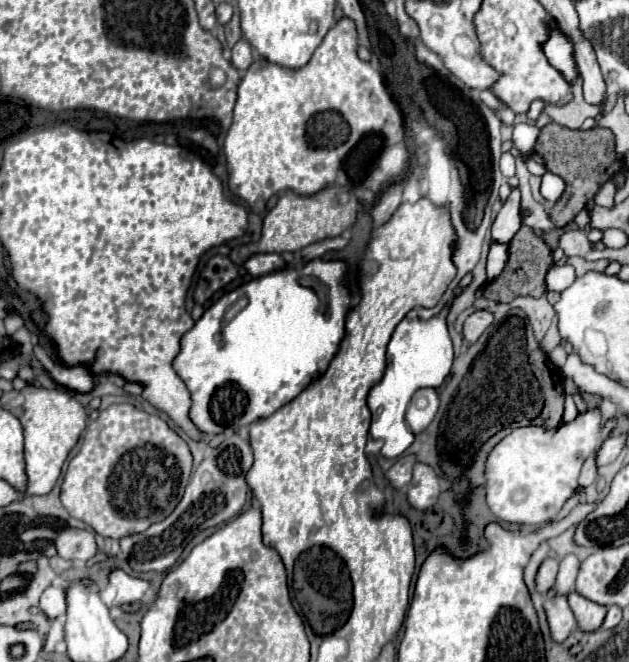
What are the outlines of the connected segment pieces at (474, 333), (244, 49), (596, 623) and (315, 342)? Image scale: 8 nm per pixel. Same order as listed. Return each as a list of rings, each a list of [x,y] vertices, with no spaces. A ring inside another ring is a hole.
[[[475,310],[463,324],[463,338],[467,344],[475,344],[479,336],[489,328],[493,322],[493,314],[487,310]]]
[[[239,40],[233,48],[233,56],[231,56],[231,64],[245,72],[251,64],[253,64],[253,52],[251,52],[251,46],[245,42],[245,40]]]
[[[569,592],[567,600],[569,600],[569,606],[571,606],[581,630],[591,632],[591,630],[597,630],[601,626],[603,618],[605,618],[605,612],[607,612],[605,606],[601,606],[597,602],[591,602],[577,592]]]
[[[311,260],[301,270],[281,270],[271,272],[251,282],[239,286],[237,290],[221,296],[213,306],[209,306],[195,326],[183,334],[181,350],[173,360],[173,368],[187,384],[191,394],[189,418],[207,436],[225,432],[227,428],[237,430],[249,426],[257,418],[267,418],[295,396],[301,394],[315,378],[319,378],[329,362],[333,360],[339,344],[345,336],[345,316],[351,308],[351,296],[345,288],[345,264],[343,262],[325,262]],[[313,276],[327,288],[329,298],[329,316],[319,322],[317,328],[317,294],[301,286],[301,278]]]

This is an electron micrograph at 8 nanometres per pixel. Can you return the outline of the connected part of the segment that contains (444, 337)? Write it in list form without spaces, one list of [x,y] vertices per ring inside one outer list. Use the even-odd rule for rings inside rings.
[[[451,302],[433,318],[419,320],[419,318],[405,318],[393,332],[391,342],[387,346],[387,370],[381,382],[375,384],[369,392],[369,410],[371,410],[371,430],[369,434],[375,440],[383,442],[381,454],[385,458],[401,456],[413,444],[413,432],[405,424],[405,410],[411,396],[419,388],[439,388],[441,382],[451,372],[453,364],[453,344],[447,330],[447,312]]]

